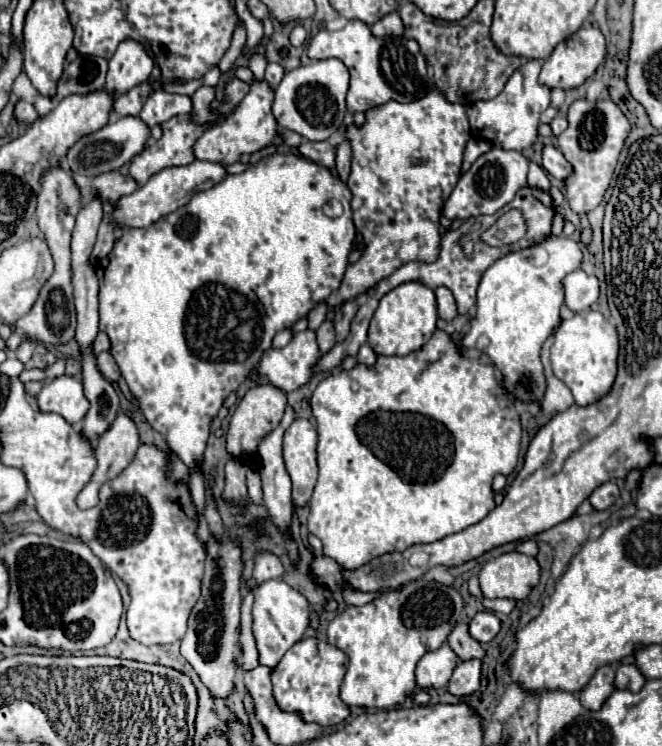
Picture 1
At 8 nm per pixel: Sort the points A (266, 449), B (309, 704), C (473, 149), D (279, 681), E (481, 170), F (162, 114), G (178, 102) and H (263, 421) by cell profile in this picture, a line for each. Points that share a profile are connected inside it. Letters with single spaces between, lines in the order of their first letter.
A
B D
C
E
F G
H

